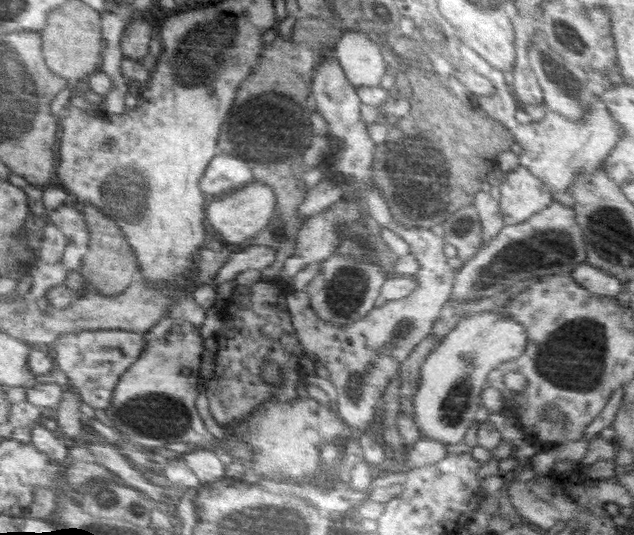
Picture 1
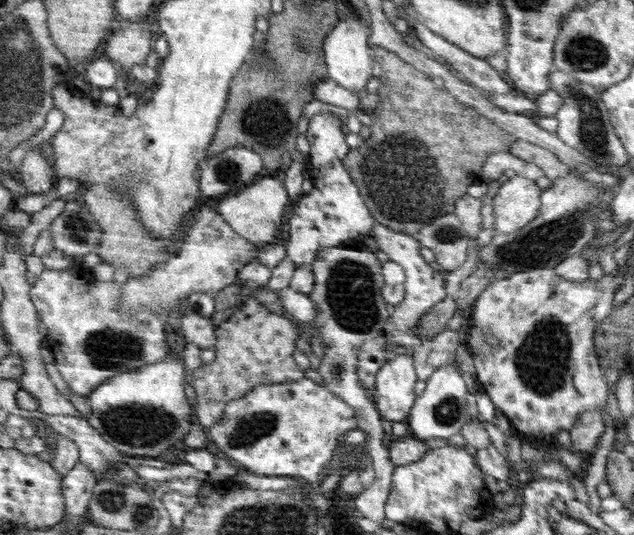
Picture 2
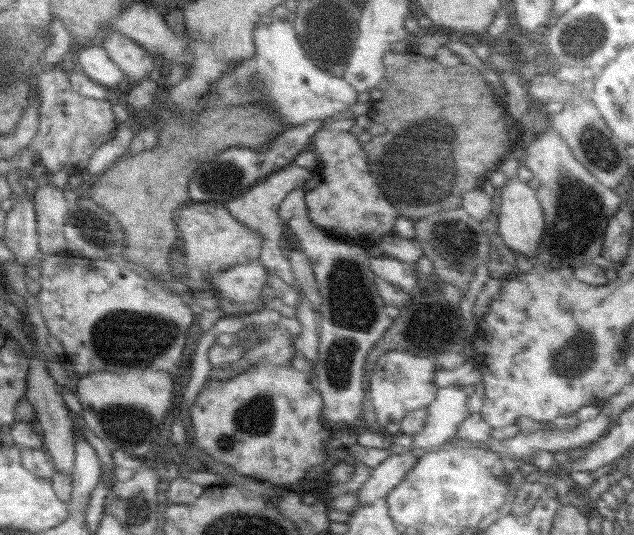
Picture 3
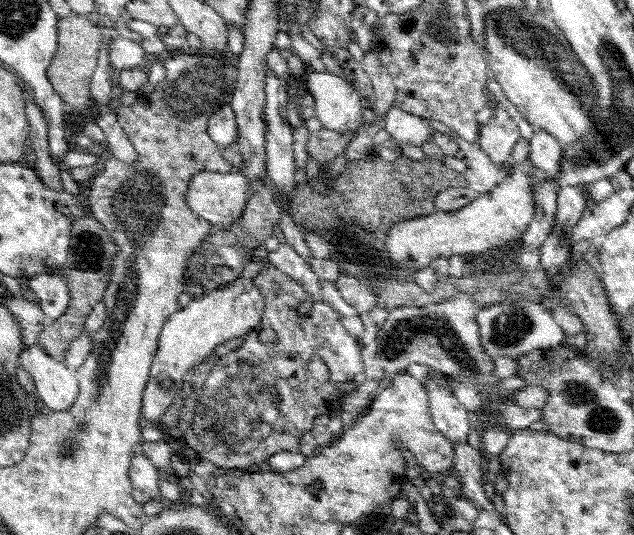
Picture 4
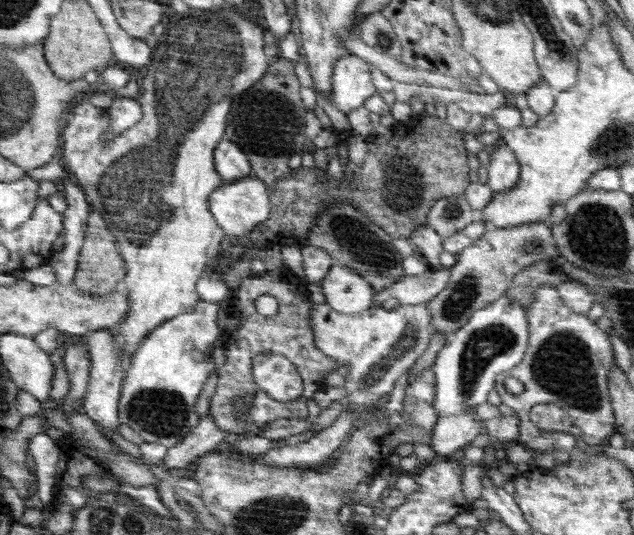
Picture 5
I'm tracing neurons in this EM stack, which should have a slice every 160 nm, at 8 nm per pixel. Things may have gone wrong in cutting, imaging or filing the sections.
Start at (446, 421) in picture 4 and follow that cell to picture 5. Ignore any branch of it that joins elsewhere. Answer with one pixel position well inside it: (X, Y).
(498, 499)

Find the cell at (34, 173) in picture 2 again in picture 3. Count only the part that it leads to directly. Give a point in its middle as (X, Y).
(51, 206)

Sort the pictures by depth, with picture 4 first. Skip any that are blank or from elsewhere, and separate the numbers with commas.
4, 5, 1, 2, 3

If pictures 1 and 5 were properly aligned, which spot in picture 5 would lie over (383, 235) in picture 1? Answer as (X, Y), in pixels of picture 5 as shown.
(375, 232)

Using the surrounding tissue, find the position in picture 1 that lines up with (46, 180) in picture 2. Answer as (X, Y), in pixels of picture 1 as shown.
(47, 182)

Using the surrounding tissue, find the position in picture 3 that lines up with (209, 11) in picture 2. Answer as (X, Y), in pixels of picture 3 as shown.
(223, 18)

